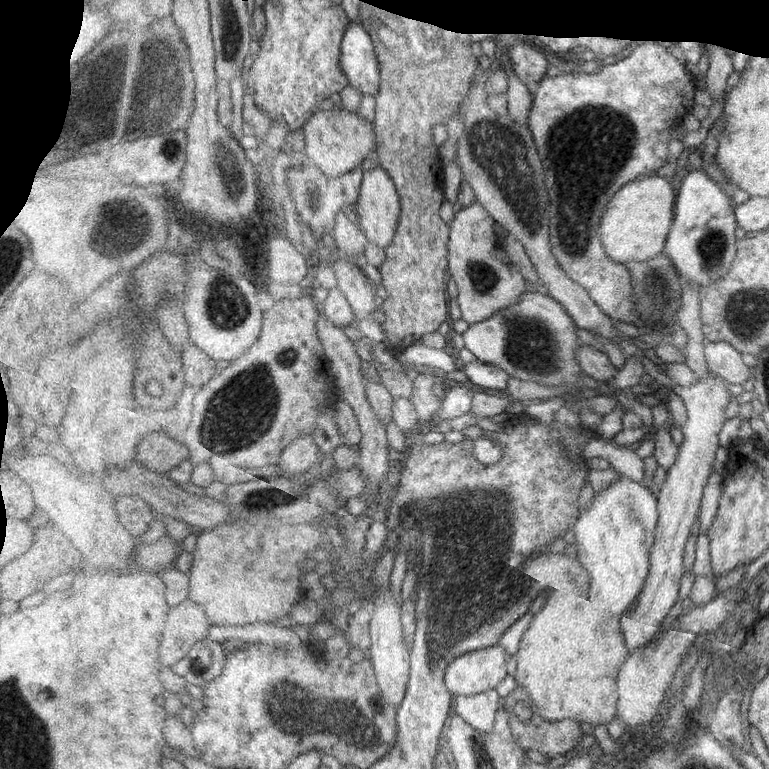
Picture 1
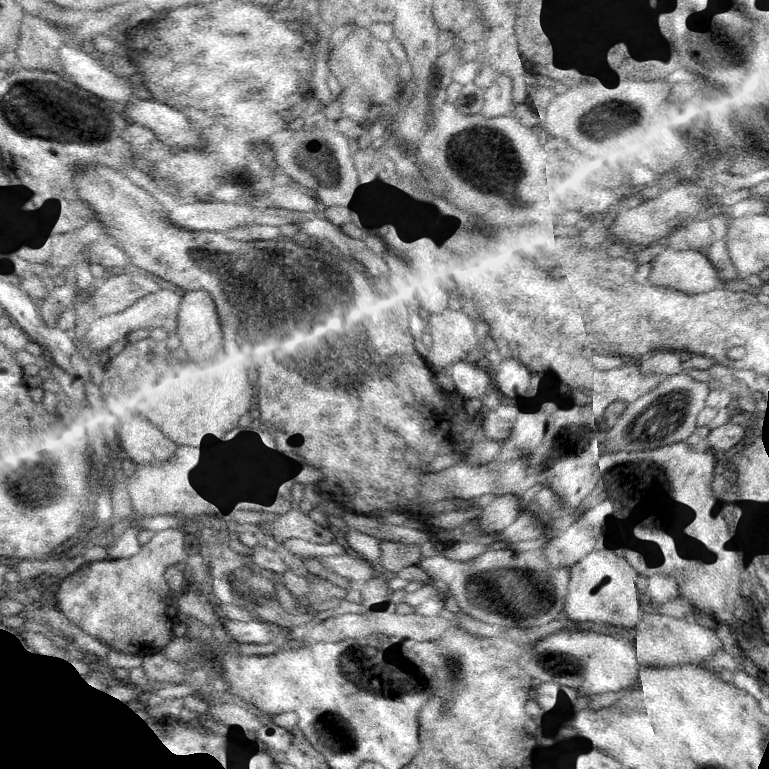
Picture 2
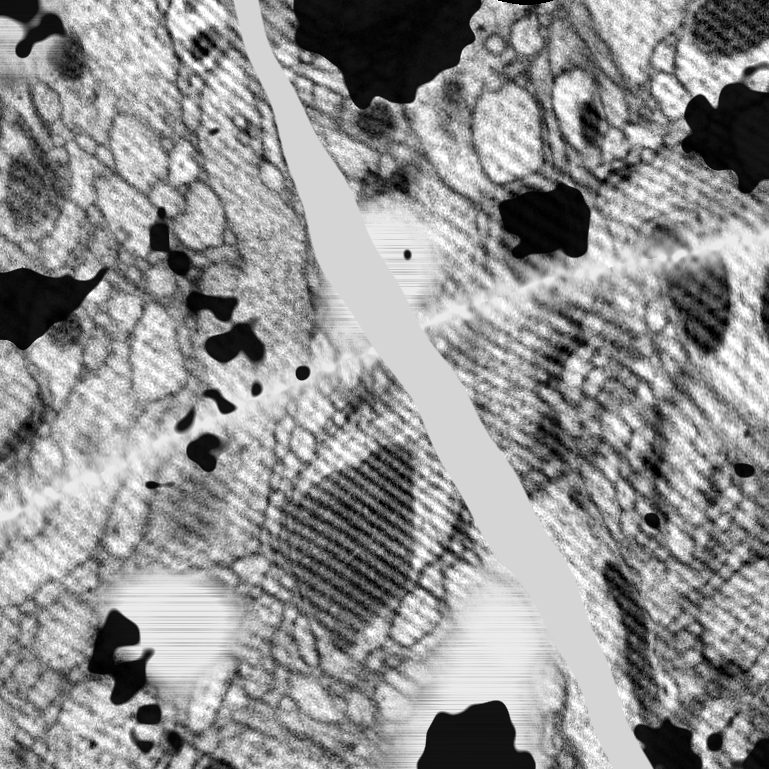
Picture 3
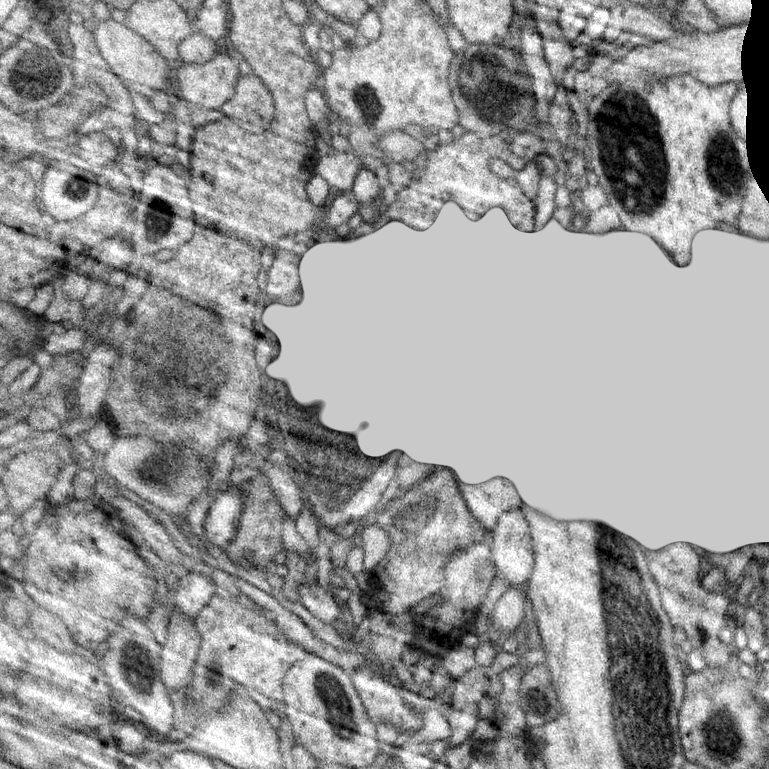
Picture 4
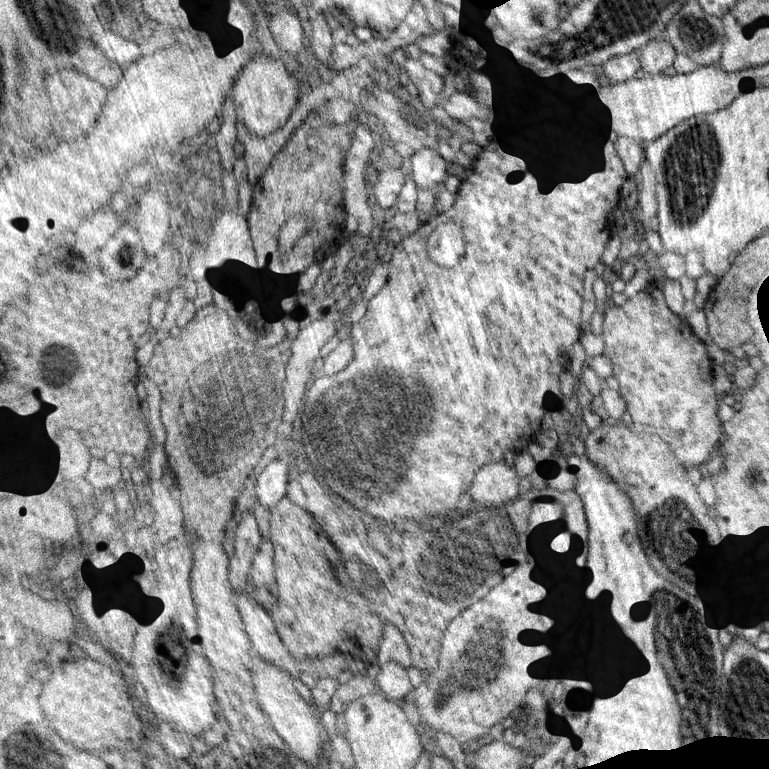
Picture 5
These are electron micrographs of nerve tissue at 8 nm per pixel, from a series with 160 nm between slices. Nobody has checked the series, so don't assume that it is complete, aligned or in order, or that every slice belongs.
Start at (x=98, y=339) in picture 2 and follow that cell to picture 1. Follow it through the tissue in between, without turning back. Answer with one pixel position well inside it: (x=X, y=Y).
(x=482, y=712)

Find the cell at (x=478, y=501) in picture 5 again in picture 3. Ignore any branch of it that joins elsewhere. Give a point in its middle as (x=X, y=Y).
(x=422, y=610)

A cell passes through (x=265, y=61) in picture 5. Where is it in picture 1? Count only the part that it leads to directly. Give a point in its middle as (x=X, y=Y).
(x=379, y=209)

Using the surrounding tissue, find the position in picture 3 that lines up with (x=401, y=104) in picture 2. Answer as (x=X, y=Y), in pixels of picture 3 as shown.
(x=96, y=554)

